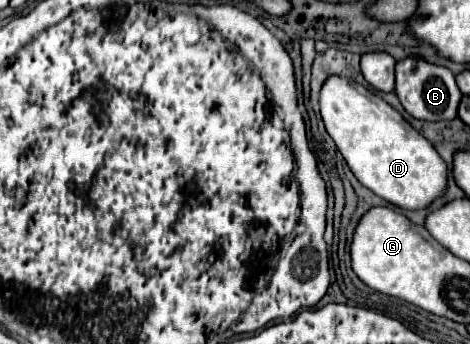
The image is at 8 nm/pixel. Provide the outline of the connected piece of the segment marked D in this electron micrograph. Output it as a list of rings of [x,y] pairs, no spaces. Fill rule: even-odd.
[[[331,76],[319,94],[321,116],[355,178],[373,194],[403,210],[423,210],[447,192],[447,164],[403,116],[365,86]]]

